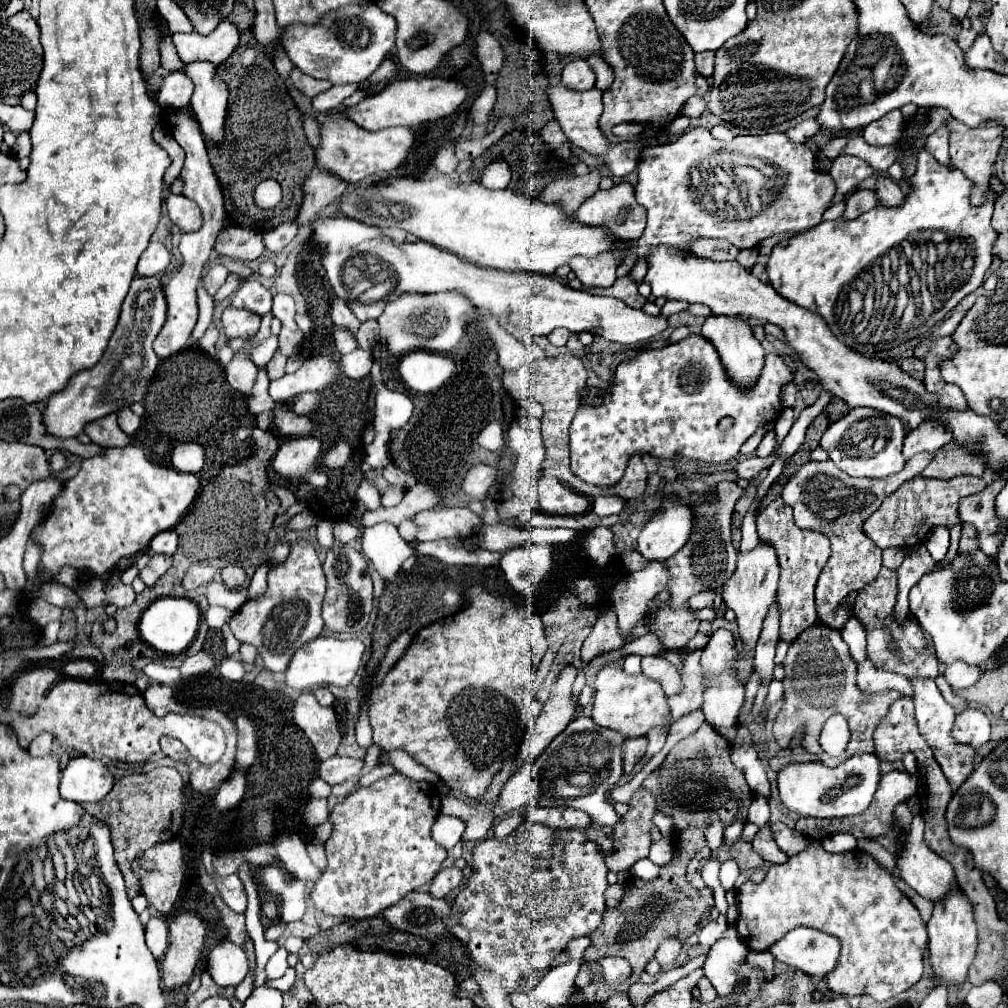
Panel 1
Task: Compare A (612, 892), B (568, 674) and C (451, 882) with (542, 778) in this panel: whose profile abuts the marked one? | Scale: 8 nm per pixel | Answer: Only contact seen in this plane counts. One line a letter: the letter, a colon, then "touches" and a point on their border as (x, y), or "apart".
A: apart
B: touches (548, 743)
C: apart

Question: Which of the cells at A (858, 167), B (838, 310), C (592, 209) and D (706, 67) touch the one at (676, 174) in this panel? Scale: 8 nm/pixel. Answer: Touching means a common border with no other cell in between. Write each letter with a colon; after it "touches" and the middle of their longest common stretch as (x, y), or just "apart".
A: touches (835, 187)
B: touches (805, 230)
C: touches (645, 211)
D: apart

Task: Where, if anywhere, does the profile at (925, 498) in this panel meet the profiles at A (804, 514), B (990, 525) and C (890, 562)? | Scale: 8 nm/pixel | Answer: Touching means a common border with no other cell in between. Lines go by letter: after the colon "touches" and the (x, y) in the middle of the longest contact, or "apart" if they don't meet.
A: touches (876, 510)
B: touches (967, 496)
C: touches (894, 546)

